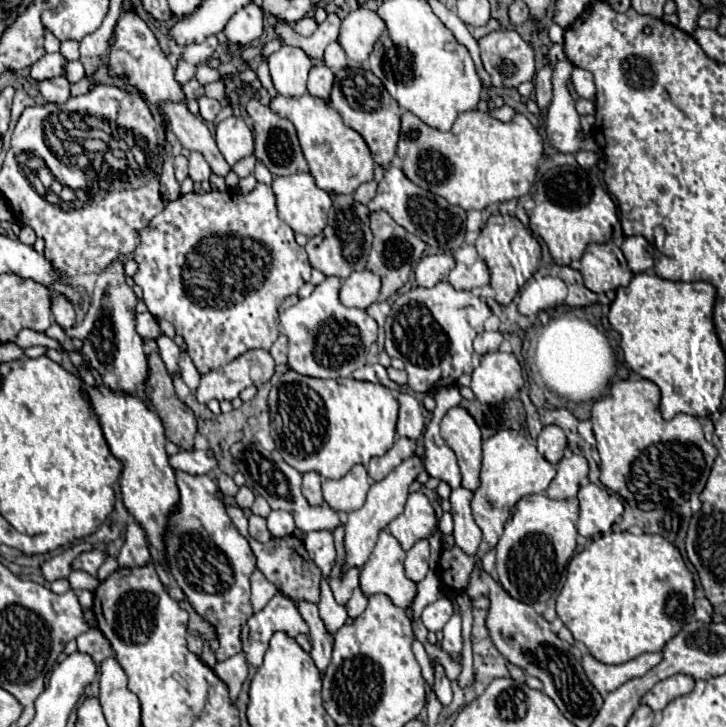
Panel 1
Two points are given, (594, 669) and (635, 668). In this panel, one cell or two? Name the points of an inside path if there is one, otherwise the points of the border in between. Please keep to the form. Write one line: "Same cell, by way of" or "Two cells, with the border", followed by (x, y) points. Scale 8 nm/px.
Same cell, by way of (613, 678)

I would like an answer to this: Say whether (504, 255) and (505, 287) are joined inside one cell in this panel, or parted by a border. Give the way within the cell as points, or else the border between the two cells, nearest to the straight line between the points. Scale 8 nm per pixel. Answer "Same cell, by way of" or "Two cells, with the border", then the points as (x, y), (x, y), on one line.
Same cell, by way of (506, 270)

